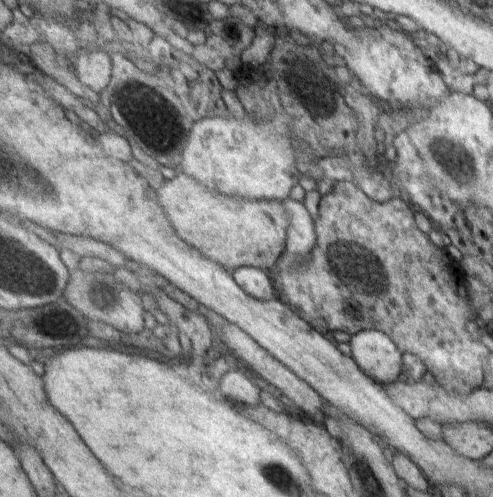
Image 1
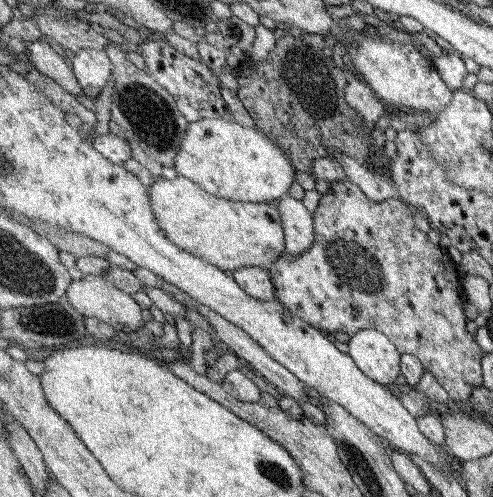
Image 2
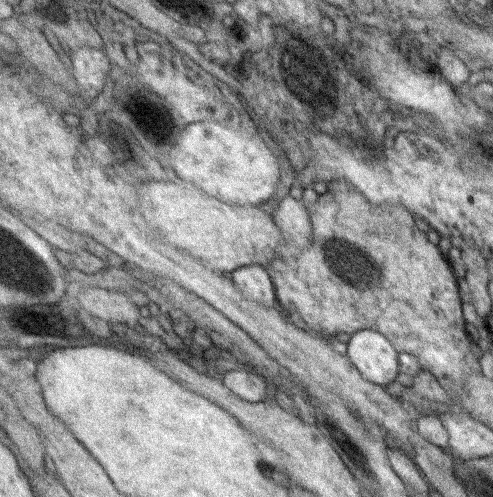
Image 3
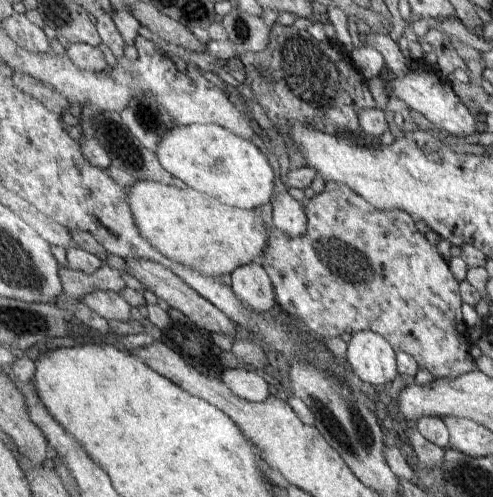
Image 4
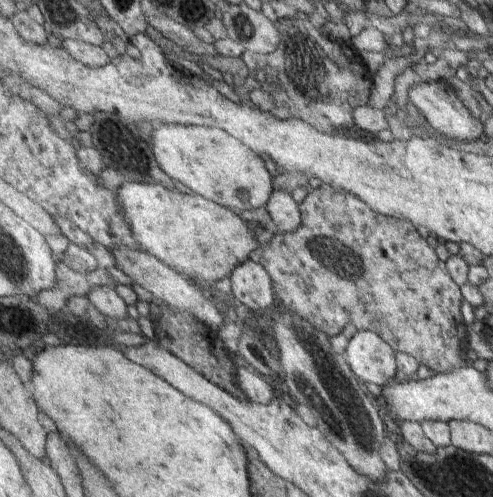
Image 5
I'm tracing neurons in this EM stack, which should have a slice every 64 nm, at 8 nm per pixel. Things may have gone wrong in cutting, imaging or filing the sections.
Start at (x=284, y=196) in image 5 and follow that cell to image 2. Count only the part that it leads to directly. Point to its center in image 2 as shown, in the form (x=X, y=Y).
(x=297, y=220)

